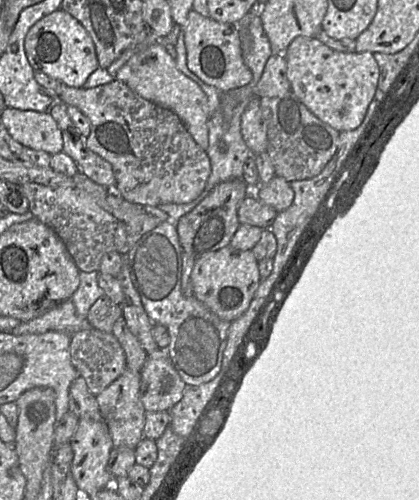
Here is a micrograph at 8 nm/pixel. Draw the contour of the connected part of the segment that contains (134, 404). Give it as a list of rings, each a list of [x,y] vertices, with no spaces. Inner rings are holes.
[[[126,368],[116,380],[96,395],[100,416],[107,424],[114,448],[123,446],[136,448],[144,437],[146,410],[140,399],[140,380],[140,372]]]

